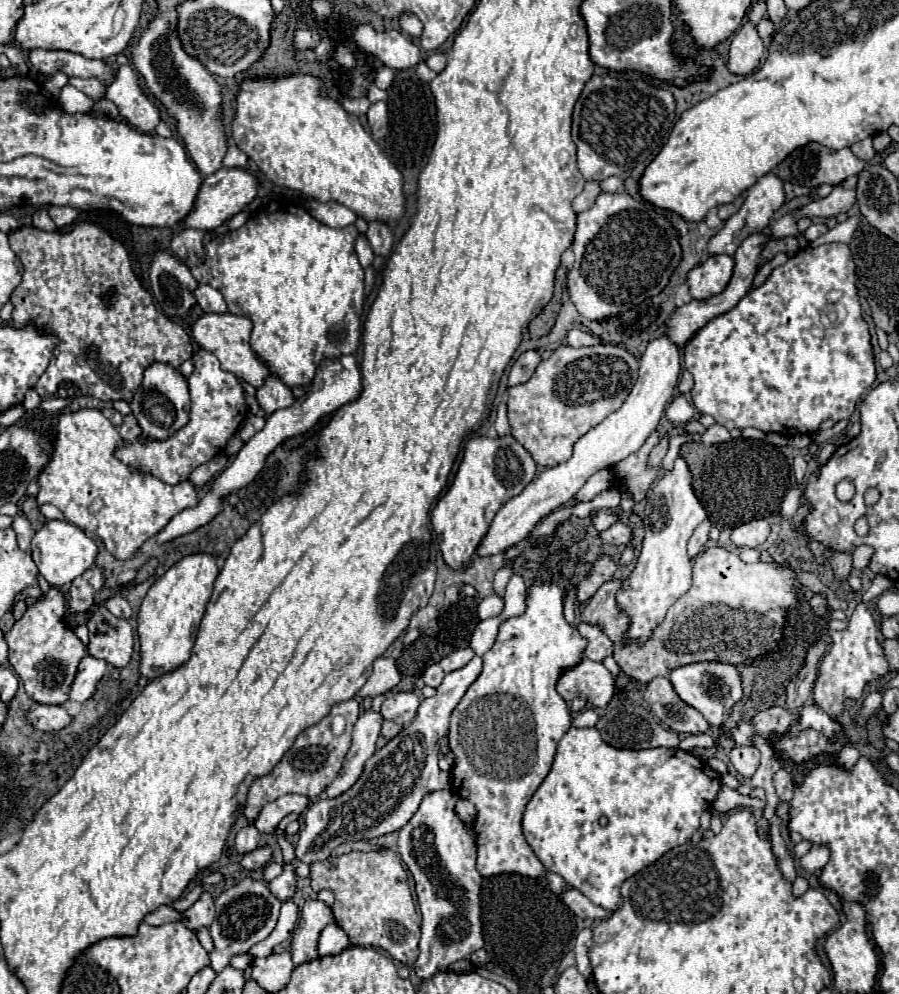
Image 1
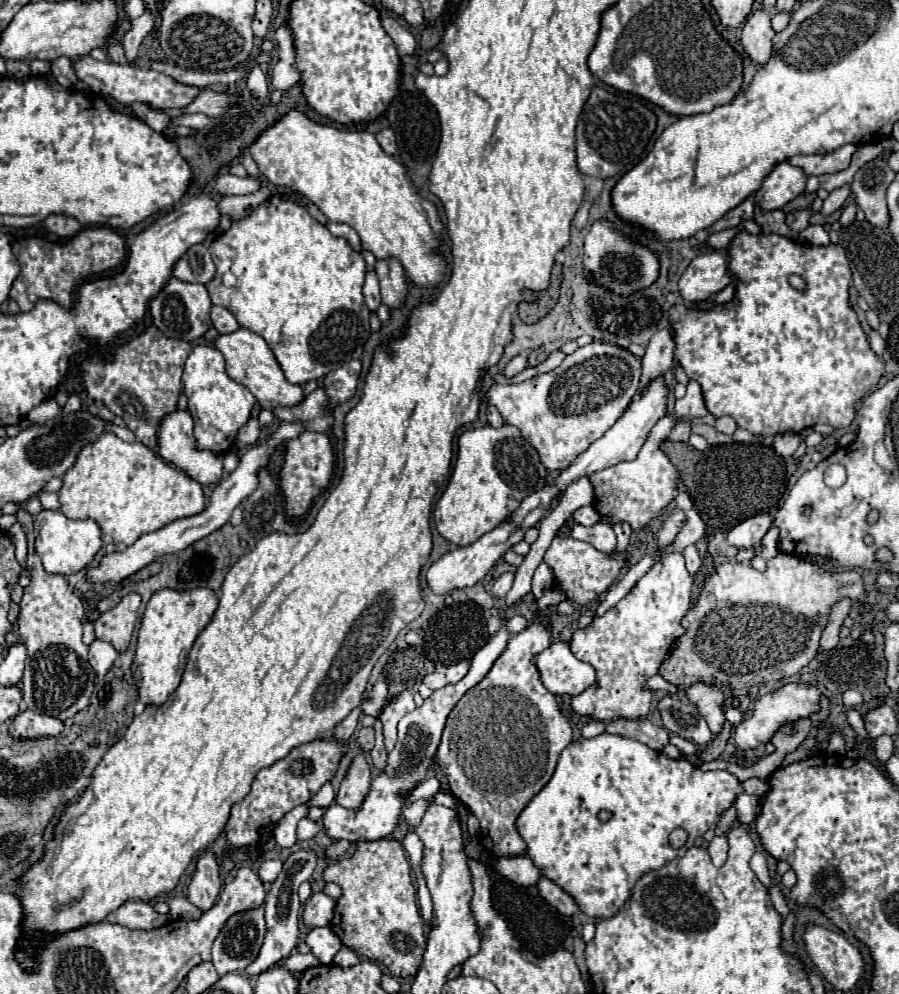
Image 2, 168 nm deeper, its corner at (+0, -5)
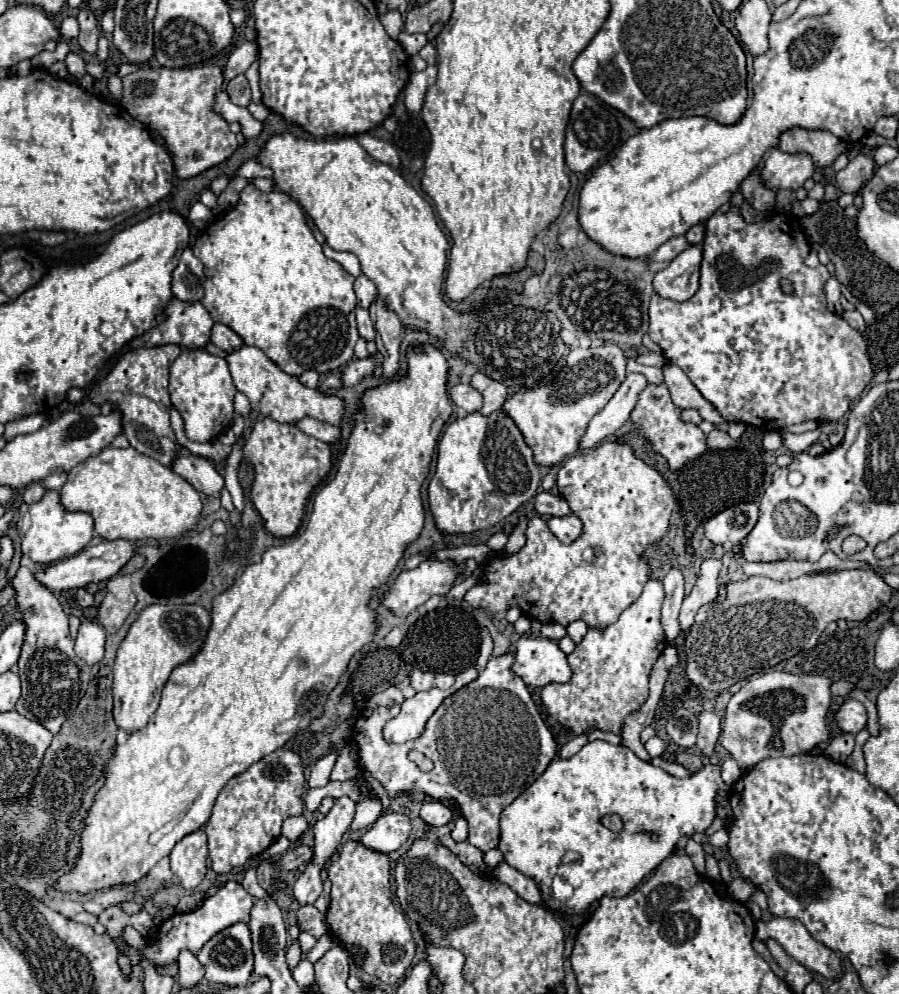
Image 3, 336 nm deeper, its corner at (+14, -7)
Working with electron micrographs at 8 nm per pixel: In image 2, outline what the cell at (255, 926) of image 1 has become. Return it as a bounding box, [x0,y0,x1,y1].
[212,907,266,975]

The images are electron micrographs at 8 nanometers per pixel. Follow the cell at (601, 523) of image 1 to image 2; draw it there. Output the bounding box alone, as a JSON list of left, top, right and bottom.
[572,505,602,527]

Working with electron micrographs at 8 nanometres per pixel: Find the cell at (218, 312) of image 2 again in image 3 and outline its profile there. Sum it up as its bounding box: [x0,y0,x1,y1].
[212,323,244,353]

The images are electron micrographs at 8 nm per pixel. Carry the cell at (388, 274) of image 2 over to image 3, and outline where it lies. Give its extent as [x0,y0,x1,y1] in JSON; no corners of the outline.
[370,297,402,379]

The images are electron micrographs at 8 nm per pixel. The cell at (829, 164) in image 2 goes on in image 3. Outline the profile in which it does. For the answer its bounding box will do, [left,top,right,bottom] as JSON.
[778,129,848,167]

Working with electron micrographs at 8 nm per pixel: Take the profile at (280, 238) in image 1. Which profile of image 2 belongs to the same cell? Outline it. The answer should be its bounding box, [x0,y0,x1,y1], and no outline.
[206,195,370,385]

